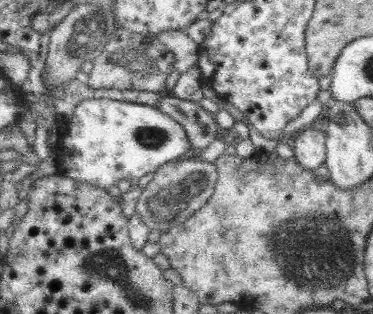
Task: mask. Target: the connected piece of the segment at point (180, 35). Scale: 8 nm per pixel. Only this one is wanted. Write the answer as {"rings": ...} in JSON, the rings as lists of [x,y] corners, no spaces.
{"rings":[[[181,29],[166,30],[159,34],[162,41],[178,57],[175,69],[180,74],[189,72],[199,62],[199,44],[189,36],[187,31]]]}

